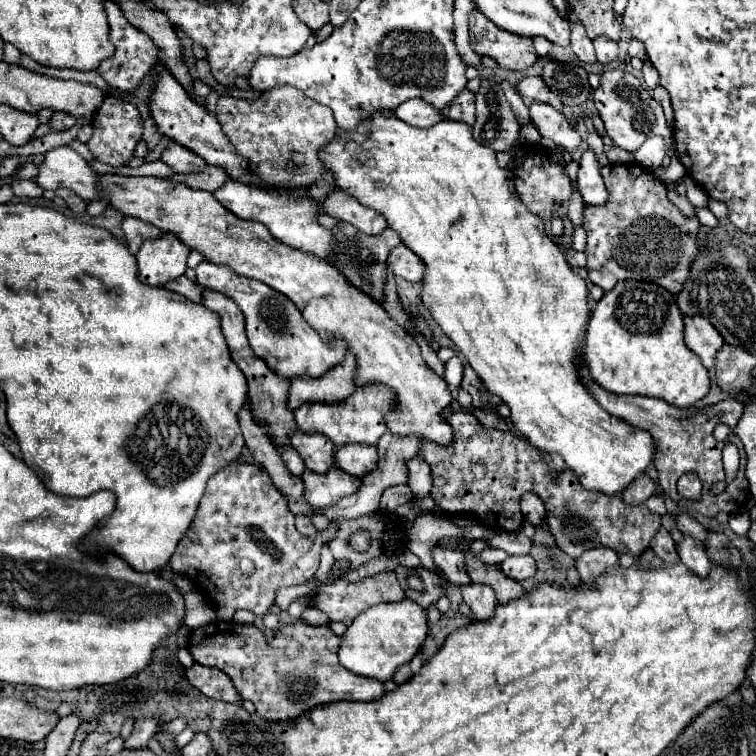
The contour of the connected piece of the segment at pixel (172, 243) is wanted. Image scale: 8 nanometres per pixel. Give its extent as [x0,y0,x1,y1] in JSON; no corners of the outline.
[138,233,190,285]

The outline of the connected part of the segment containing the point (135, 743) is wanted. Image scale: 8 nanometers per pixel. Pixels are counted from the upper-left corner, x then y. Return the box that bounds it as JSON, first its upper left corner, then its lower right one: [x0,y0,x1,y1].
[124,721,156,749]

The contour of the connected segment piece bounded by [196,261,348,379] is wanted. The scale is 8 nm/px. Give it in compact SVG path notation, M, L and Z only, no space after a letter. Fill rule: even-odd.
M202 261L196 267L196 283L236 301L248 323L246 333L250 347L280 377L322 377L328 369L334 369L348 353L340 341L324 341L318 331L306 323L302 313L286 295L260 281L228 273L228 269L220 269L210 261Z

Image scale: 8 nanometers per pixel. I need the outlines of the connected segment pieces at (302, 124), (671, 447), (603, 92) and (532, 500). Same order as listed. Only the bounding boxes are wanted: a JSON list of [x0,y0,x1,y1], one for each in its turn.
[[216,85,338,189],[580,365,750,517],[594,69,670,151],[520,495,546,525]]

